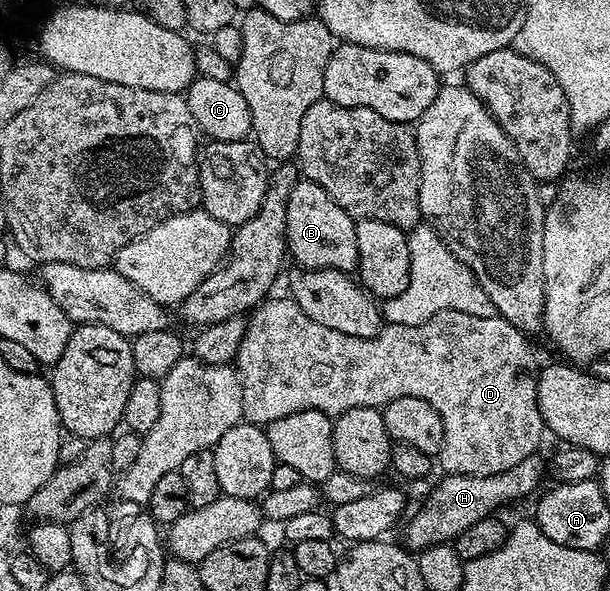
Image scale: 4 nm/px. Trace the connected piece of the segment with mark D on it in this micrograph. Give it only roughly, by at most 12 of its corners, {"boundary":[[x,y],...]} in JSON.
{"boundary":[[294,300],[246,317],[243,420],[425,398],[437,464],[540,451],[528,337],[445,310],[353,338]]}

